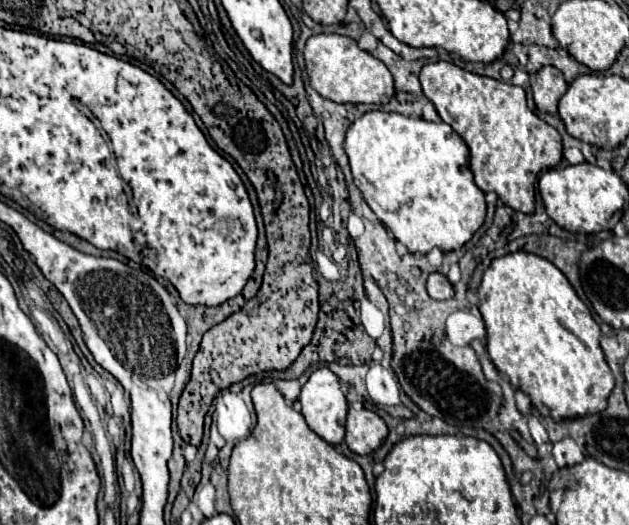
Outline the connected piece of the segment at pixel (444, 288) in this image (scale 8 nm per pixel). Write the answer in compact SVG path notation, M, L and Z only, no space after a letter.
M430 273L428 277L428 295L432 299L450 299L454 297L454 287L450 285L450 281L442 275L442 273Z

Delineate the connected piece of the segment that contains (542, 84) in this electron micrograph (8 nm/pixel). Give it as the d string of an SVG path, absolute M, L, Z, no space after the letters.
M546 65L542 67L536 75L534 75L534 83L532 83L532 91L534 91L534 101L538 111L542 113L550 113L556 115L558 111L558 101L560 97L566 93L568 85L564 81L564 75L560 69Z

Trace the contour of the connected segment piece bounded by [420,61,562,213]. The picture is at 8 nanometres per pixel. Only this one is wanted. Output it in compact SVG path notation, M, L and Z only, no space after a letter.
M448 61L428 63L420 71L424 95L434 103L440 119L448 123L470 151L474 183L484 191L494 191L502 203L514 211L534 211L534 185L544 169L552 169L562 159L562 139L554 127L544 123L526 105L522 87L464 71Z

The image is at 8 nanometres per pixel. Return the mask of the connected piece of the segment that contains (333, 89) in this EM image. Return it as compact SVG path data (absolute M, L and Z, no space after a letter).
M336 33L312 35L304 47L304 59L312 89L328 101L384 105L394 95L394 79L388 67L368 51L362 51L358 43L346 35Z

